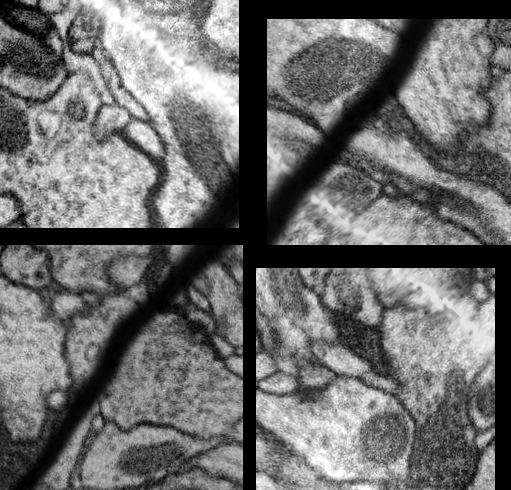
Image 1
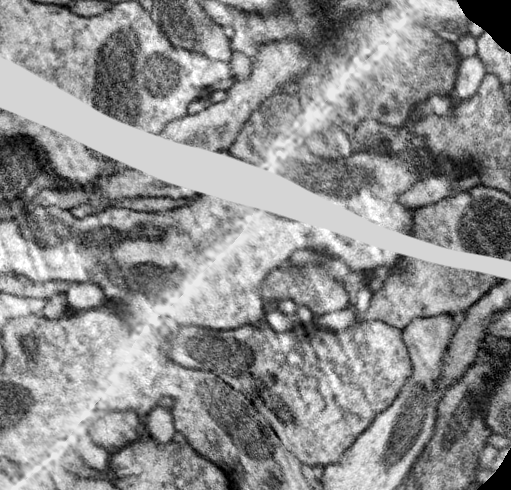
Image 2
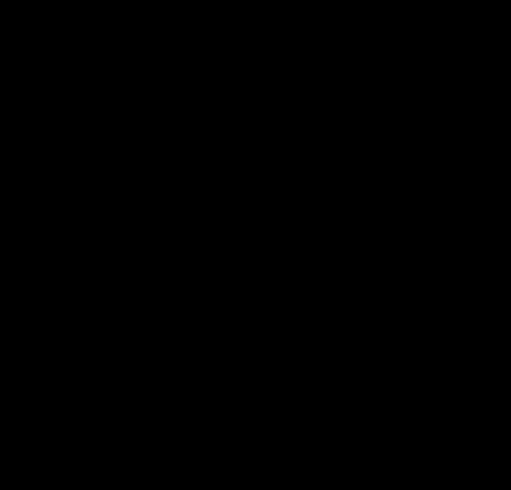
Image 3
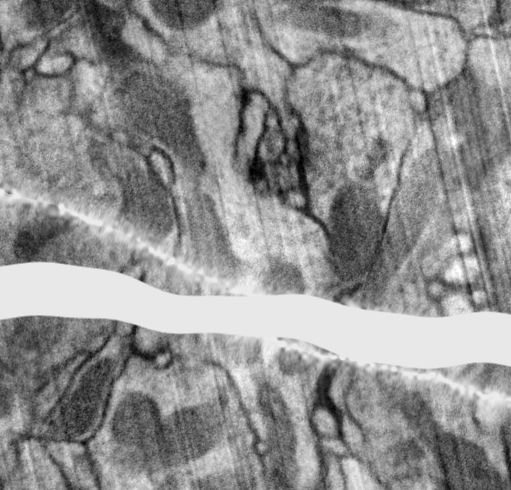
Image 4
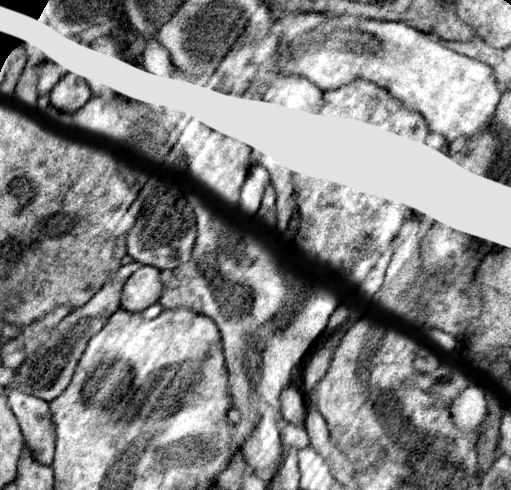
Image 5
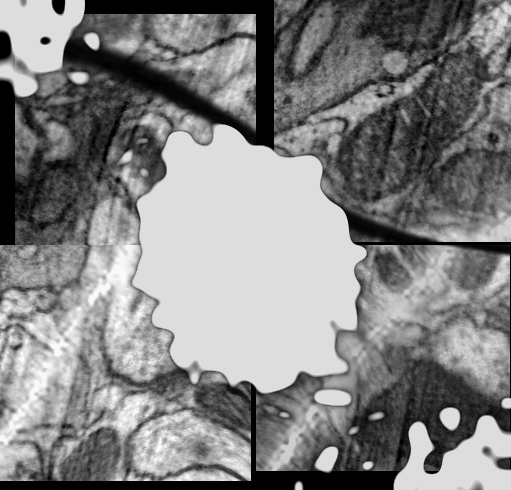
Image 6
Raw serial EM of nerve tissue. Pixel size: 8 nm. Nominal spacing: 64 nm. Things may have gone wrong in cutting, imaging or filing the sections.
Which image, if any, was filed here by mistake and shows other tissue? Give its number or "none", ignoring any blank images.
6

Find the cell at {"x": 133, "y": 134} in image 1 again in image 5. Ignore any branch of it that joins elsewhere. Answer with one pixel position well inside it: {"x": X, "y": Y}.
{"x": 290, "y": 402}

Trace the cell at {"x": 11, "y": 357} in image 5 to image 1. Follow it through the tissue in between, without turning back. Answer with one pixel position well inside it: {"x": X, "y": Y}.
{"x": 476, "y": 207}

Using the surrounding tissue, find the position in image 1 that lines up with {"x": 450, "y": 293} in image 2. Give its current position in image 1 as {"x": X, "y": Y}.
{"x": 326, "y": 456}

